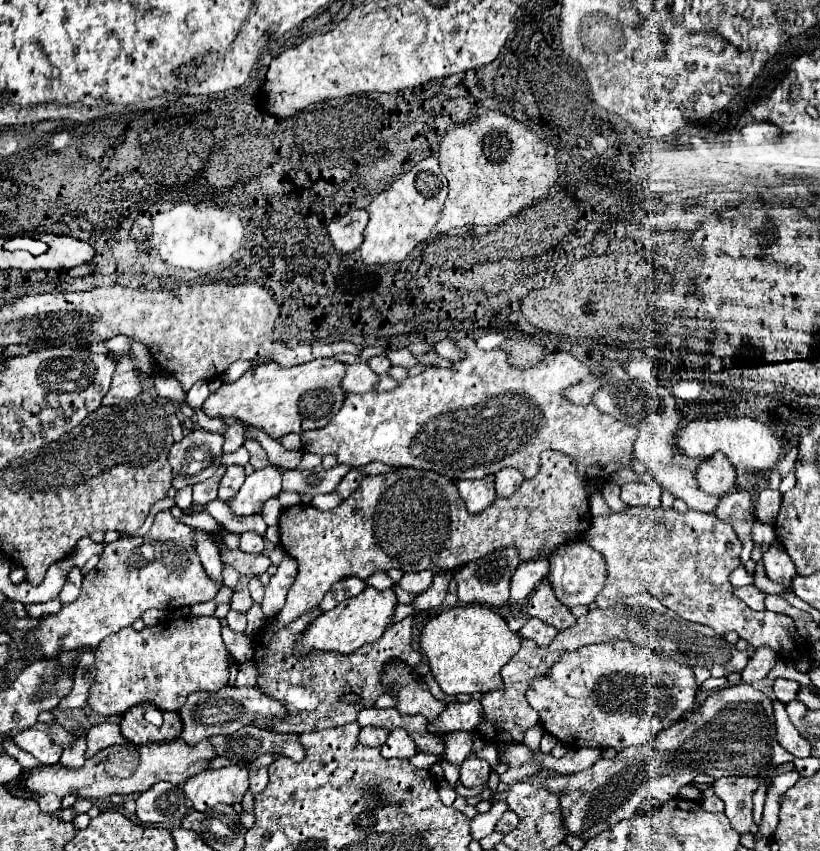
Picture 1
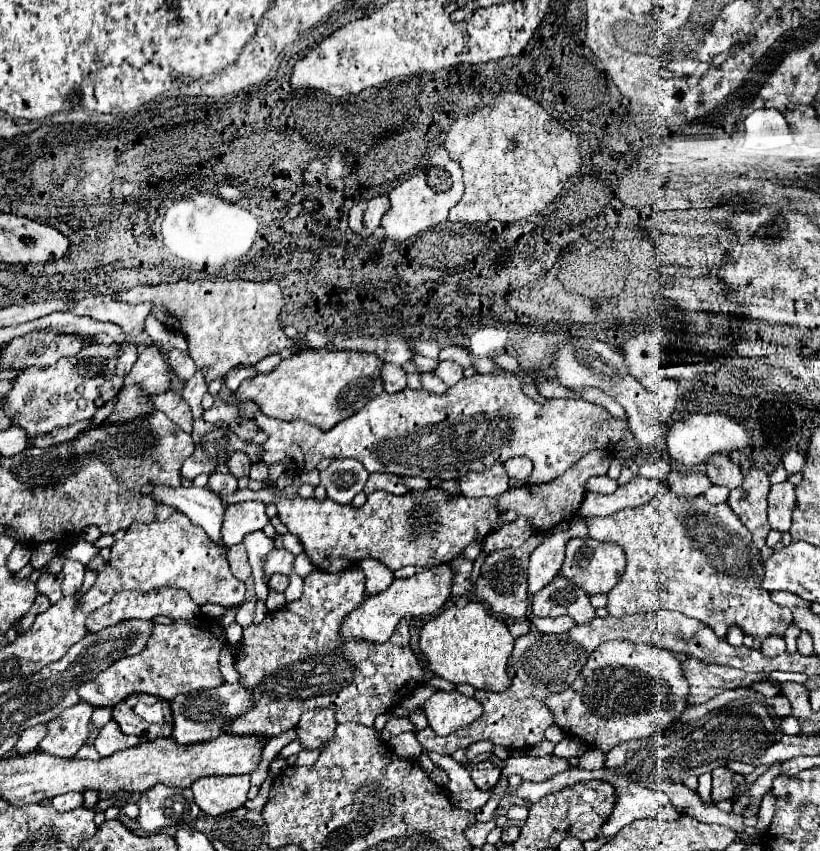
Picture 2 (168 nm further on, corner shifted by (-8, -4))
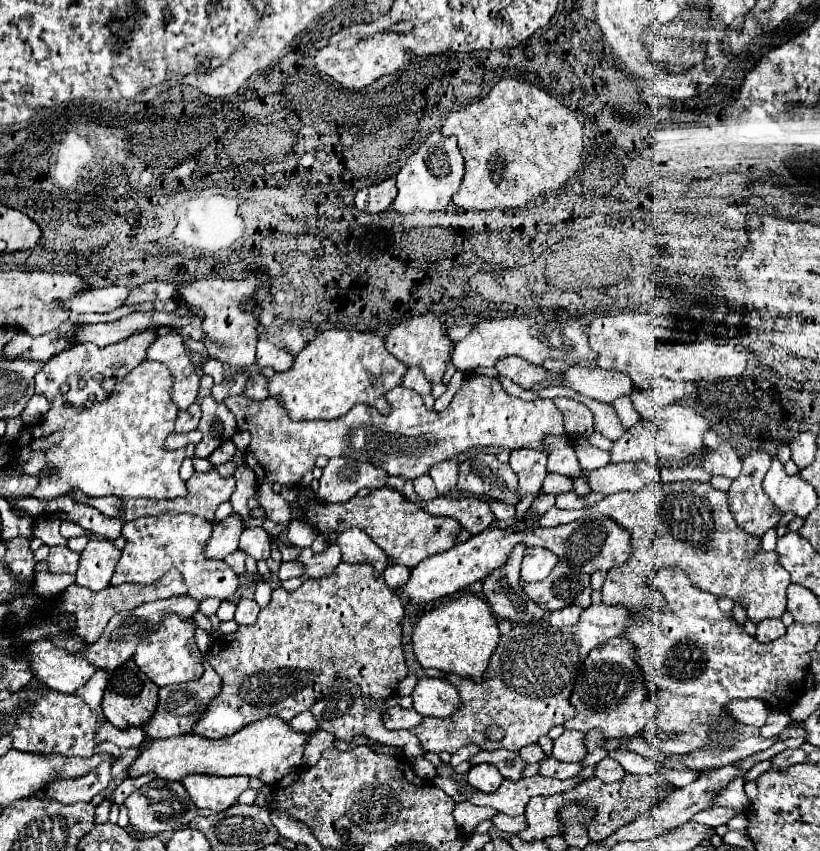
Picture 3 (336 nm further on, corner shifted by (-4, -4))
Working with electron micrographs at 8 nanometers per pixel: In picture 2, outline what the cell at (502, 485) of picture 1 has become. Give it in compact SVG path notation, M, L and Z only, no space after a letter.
M515 458L515 460L505 462L505 470L507 470L509 478L513 478L513 480L527 482L527 478L531 476L531 468L533 468L533 464L529 464L529 460L525 460L525 458Z

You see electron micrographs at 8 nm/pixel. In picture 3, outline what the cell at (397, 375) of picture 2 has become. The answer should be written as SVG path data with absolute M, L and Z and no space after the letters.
M409 368L407 374L403 376L403 384L411 390L417 390L421 396L429 396L431 394L431 382L425 378L421 368Z

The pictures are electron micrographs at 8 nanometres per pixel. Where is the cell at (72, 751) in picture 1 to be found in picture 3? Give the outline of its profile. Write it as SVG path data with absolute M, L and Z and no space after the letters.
M97 670L93 674L93 678L85 686L77 688L77 696L81 696L89 704L89 708L95 710L95 708L101 706L105 684L107 684L107 672L105 670Z

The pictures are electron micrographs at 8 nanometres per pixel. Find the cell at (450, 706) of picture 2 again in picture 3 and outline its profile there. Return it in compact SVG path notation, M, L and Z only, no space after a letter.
M427 676L419 678L417 686L411 692L411 698L413 708L421 716L435 716L435 718L451 716L461 704L457 690L449 684L449 680Z

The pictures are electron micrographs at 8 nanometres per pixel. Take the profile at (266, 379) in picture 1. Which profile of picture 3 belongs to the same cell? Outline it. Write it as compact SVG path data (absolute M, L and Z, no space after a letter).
M325 330L295 356L291 370L269 380L269 394L281 400L293 420L333 420L355 404L369 404L381 414L389 414L391 406L385 394L401 384L407 368L387 352L383 336L359 330Z

